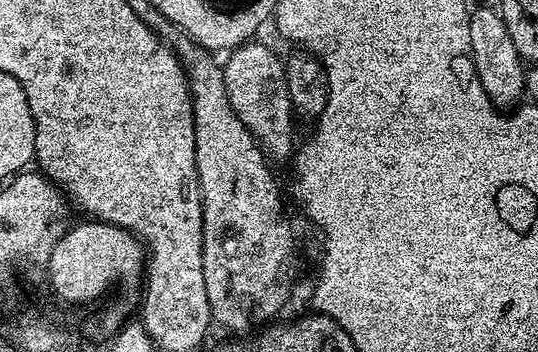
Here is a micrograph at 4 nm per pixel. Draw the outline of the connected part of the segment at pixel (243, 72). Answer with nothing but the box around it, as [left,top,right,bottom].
[223,40,294,159]

